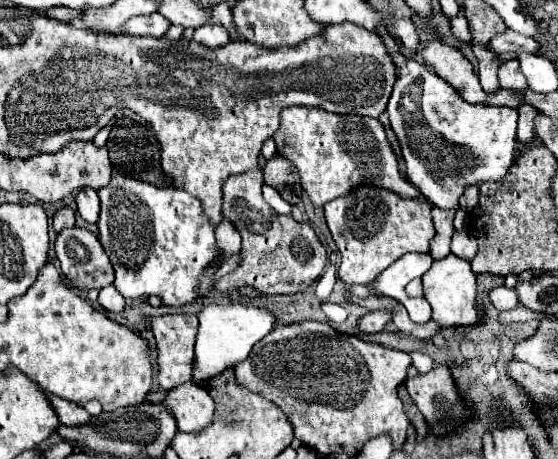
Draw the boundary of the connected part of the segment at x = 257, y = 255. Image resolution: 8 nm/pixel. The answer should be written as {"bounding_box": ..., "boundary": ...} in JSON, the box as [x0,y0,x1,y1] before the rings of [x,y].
{"bounding_box":[216,169,326,295],"boundary":[[[252,169],[230,175],[224,183],[224,219],[230,219],[242,235],[242,265],[238,271],[216,283],[218,291],[234,291],[244,285],[256,287],[264,295],[298,293],[318,279],[326,265],[326,249],[308,223],[298,223],[292,215],[278,215],[262,197],[262,171]]]}

